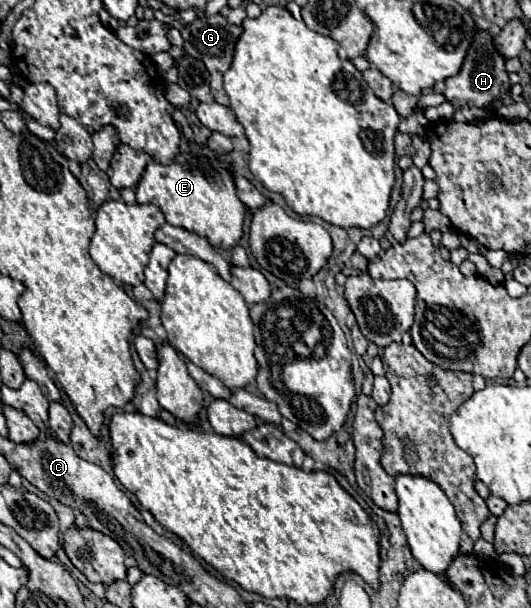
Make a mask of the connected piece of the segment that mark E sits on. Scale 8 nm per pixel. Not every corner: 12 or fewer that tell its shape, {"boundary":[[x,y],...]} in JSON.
{"boundary":[[194,153],[148,163],[138,203],[232,249],[244,203],[230,167]]}

